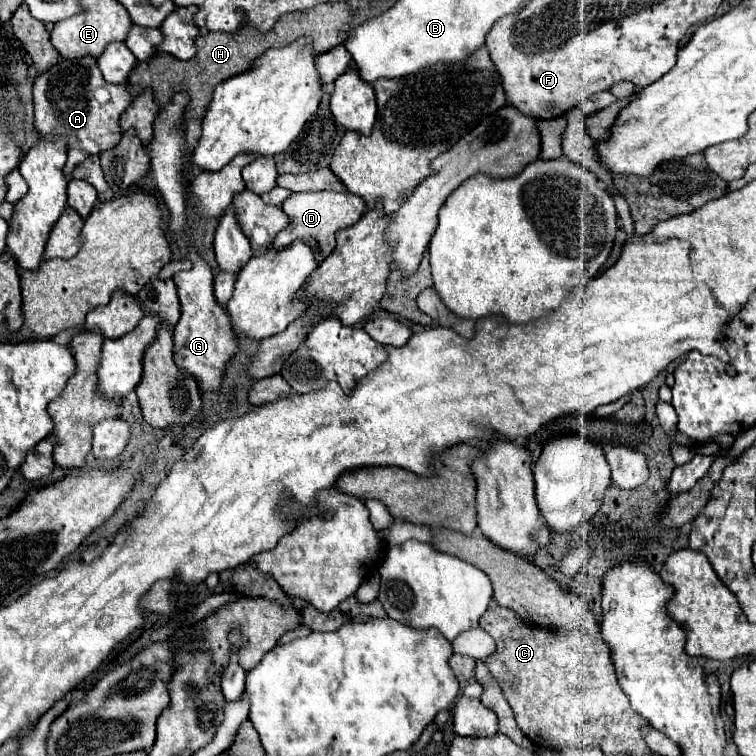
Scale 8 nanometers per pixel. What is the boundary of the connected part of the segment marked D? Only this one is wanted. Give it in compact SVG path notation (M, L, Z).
M310 191L310 193L292 193L284 205L284 213L290 217L290 225L280 231L274 239L274 247L282 249L294 241L308 241L314 253L318 253L318 261L324 261L336 247L336 233L340 229L352 227L364 213L366 203L362 197L354 193L336 193L336 191Z

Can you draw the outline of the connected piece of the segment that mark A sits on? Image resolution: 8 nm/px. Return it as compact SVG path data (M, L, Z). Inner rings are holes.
M82 57L80 61L60 61L46 73L38 75L34 81L34 127L48 141L66 141L68 161L64 165L64 175L70 177L76 165L86 161L90 155L112 149L120 141L122 133L118 119L130 101L132 97L126 87L104 81L94 57ZM98 87L106 87L110 91L108 103L98 103L94 99L94 89Z

